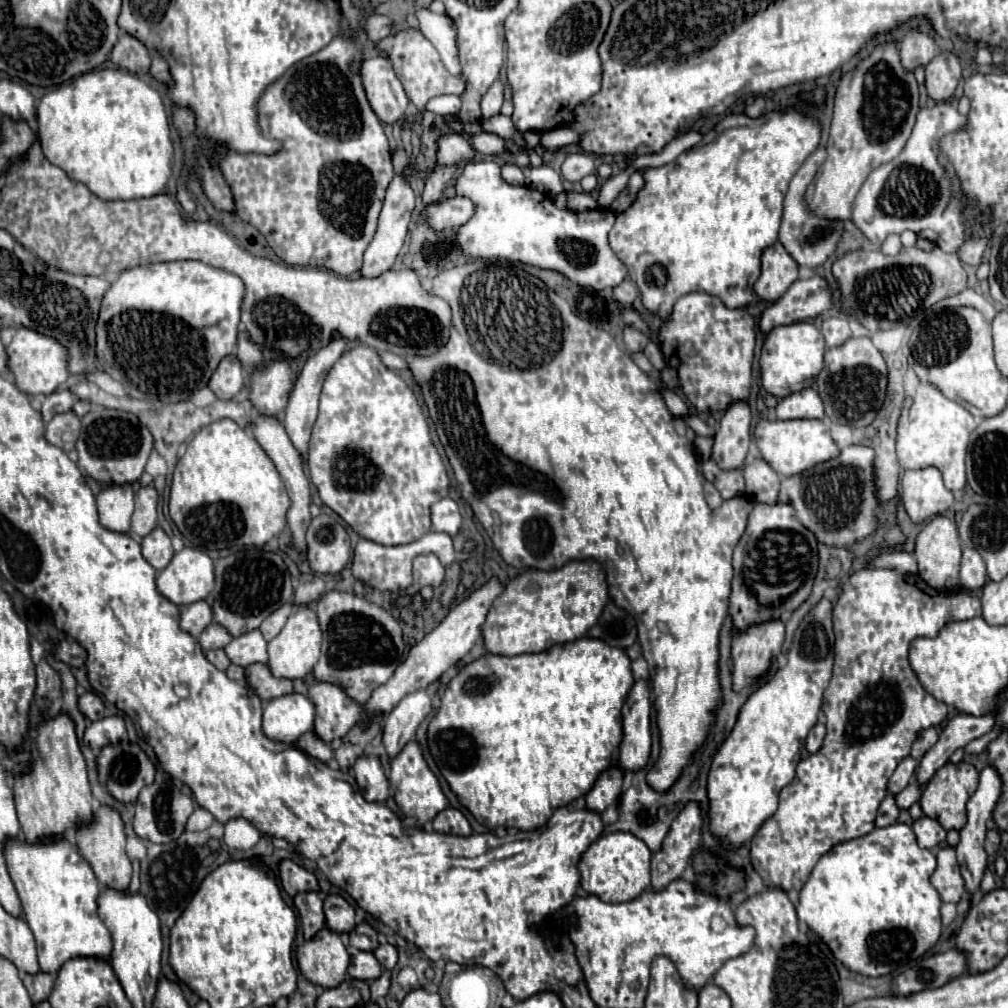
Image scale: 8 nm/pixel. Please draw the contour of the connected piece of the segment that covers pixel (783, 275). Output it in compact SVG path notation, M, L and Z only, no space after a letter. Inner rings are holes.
M777 241L775 245L767 247L761 255L761 275L755 281L753 289L761 299L773 303L791 287L793 281L797 281L797 273L799 265Z

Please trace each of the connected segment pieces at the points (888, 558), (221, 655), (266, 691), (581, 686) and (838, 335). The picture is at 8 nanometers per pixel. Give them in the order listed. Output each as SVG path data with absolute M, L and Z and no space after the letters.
M899 551L893 553L881 553L875 561L871 561L871 567L885 567L885 569L897 569L899 573L917 573L917 561L913 555L905 555Z
M215 649L215 651L207 651L205 653L207 655L207 659L217 667L217 669L221 669L221 671L225 671L229 665L231 665L231 661L229 661L229 657L225 655L225 651L223 649Z
M253 663L247 667L247 683L261 699L275 699L293 693L293 681L283 677L273 677L271 669L263 663Z
M581 637L577 641L569 643L557 643L549 651L543 653L531 653L531 655L515 655L515 657L505 657L505 655L493 655L487 653L479 657L477 661L465 665L455 679L447 685L443 697L441 697L441 707L437 709L435 717L429 723L427 739L429 739L429 749L439 765L443 777L451 785L451 789L457 793L461 803L471 811L471 815L485 827L495 829L495 827L515 827L519 831L533 831L539 829L541 825L547 823L547 819L553 815L555 809L565 807L577 797L587 795L587 791L593 787L597 777L611 765L613 751L621 745L623 739L623 727L621 727L621 707L629 695L629 689L633 687L633 671L631 671L631 659L627 657L625 649L613 649L605 645L605 641L597 641L593 637Z
M839 317L825 319L823 325L821 325L821 333L823 333L823 337L825 337L827 349L839 347L839 345L843 345L843 343L851 337L849 323L847 323L845 319L839 319Z

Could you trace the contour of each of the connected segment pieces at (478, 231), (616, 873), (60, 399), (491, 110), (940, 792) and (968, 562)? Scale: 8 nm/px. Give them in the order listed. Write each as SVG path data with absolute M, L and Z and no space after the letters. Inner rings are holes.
M493 161L467 165L457 181L457 195L469 197L475 205L473 217L457 229L455 237L457 247L467 257L497 257L539 269L551 269L575 285L597 291L617 287L627 277L625 265L617 259L607 241L607 235L615 223L615 213L609 209L577 213L557 209L551 197L541 191L527 185L505 183L499 175L499 165Z
M609 833L599 837L581 857L581 887L605 903L623 903L639 897L651 885L651 851L645 841L631 833Z
M69 389L55 391L55 393L47 395L47 401L45 401L43 407L41 407L43 419L45 419L45 421L51 421L57 413L67 413L67 411L71 411L71 407L75 405L75 401L77 401L77 397L75 397Z
M497 81L497 83L485 93L485 97L483 97L483 101L481 101L481 113L483 113L483 117L487 119L487 117L497 115L499 109L501 109L501 103L503 103L503 85L501 85L501 81Z
M961 761L957 765L947 763L945 767L941 767L933 775L933 779L923 789L923 797L921 797L919 803L921 803L921 809L923 809L925 817L931 817L931 819L939 821L945 831L949 831L949 829L959 831L967 821L965 805L967 805L969 797L975 793L977 783L979 783L979 773L971 763L965 763L965 761Z
M963 549L963 561L961 561L961 587L965 591L979 591L987 581L987 569L985 561L975 549Z

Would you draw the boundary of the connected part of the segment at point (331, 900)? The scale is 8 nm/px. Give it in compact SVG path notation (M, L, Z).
M329 895L325 899L325 919L331 931L349 933L355 927L355 909L341 895Z

